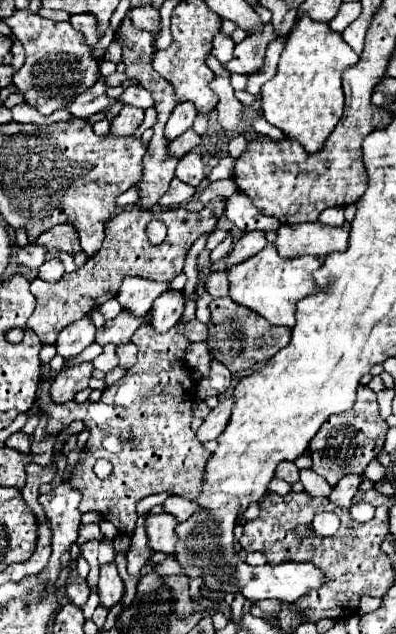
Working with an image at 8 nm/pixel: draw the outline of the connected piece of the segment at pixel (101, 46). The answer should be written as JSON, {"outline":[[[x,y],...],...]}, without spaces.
{"outline":[[[107,26],[107,32],[105,32],[105,35],[97,44],[95,44],[95,46],[93,46],[93,52],[91,52],[91,54],[93,54],[95,58],[97,58],[97,62],[99,62],[99,64],[104,59],[103,56],[105,54],[105,50],[107,50],[111,41],[114,40],[115,38],[114,34],[115,32],[111,30],[111,26]]]}

